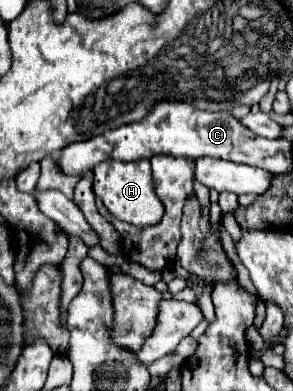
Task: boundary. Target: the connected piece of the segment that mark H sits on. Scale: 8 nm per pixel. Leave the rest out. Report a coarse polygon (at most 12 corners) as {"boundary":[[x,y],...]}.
{"boundary":[[103,161],[93,191],[119,221],[163,217],[149,161]]}

